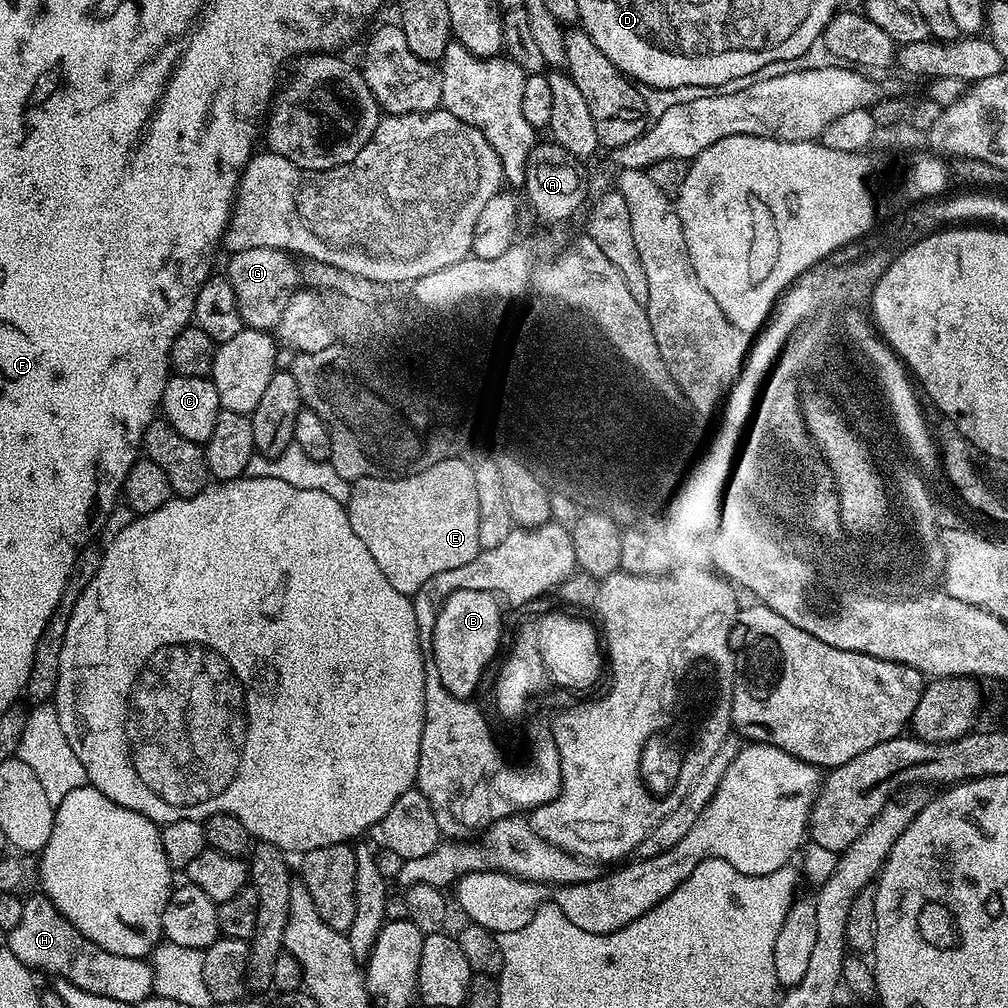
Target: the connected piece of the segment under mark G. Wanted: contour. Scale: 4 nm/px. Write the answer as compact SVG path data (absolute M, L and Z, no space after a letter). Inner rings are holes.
M277 248L242 250L231 253L230 259L226 275L238 298L238 310L245 325L261 330L275 329L282 310L286 310L302 284L301 269L292 261L295 259Z

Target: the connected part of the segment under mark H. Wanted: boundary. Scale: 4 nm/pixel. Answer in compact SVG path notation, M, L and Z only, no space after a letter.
M32 894L24 900L22 918L6 937L18 962L37 973L49 972L52 978L74 982L74 986L90 990L90 994L118 998L118 1002L130 1002L132 1005L153 995L156 979L147 959L119 956L110 954L110 950L102 950L102 946L90 942L90 938L81 934L43 894Z

